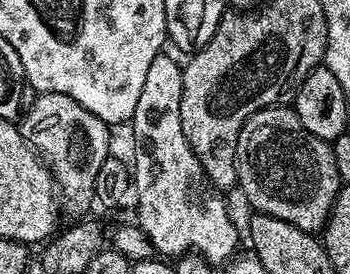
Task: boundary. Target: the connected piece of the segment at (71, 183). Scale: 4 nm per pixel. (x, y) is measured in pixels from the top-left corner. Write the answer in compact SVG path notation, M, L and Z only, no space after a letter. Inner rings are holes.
M38 93L35 98L26 118L24 113L20 121L22 138L45 161L65 212L67 209L70 213L82 213L89 205L95 204L96 171L100 171L100 163L111 156L111 130L100 119L96 119L92 111L80 107L80 103L68 95Z

